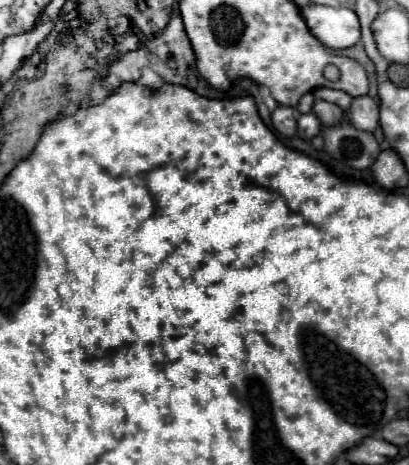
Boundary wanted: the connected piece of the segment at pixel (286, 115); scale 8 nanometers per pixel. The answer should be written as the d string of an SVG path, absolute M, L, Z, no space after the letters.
M277 106L277 110L271 114L271 124L273 128L285 136L285 138L291 138L295 136L295 130L297 130L297 120L293 116L293 108L285 108L285 106Z

